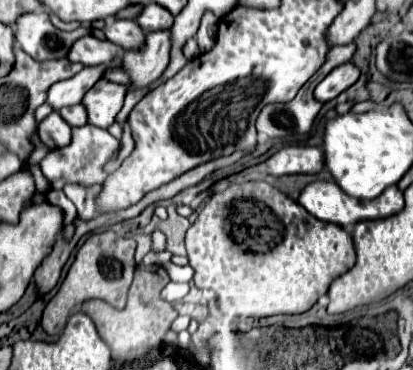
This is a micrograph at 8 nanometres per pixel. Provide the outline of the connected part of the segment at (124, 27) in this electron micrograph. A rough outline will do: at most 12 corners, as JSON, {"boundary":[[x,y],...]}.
{"boundary":[[106,19],[108,41],[124,51],[144,45],[136,21]]}

